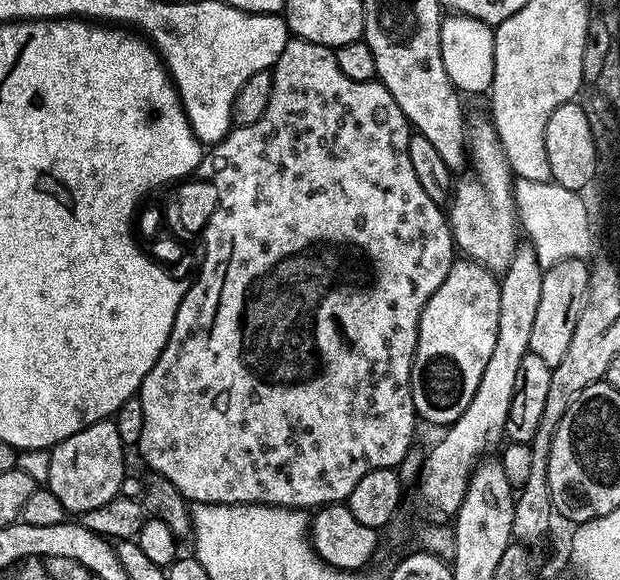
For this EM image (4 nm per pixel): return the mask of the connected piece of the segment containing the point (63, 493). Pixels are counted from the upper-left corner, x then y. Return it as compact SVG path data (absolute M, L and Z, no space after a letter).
M117 421L93 422L52 447L45 485L71 515L91 512L117 497L123 489L121 486L126 478L126 454L122 450L125 450L124 443L118 435Z

